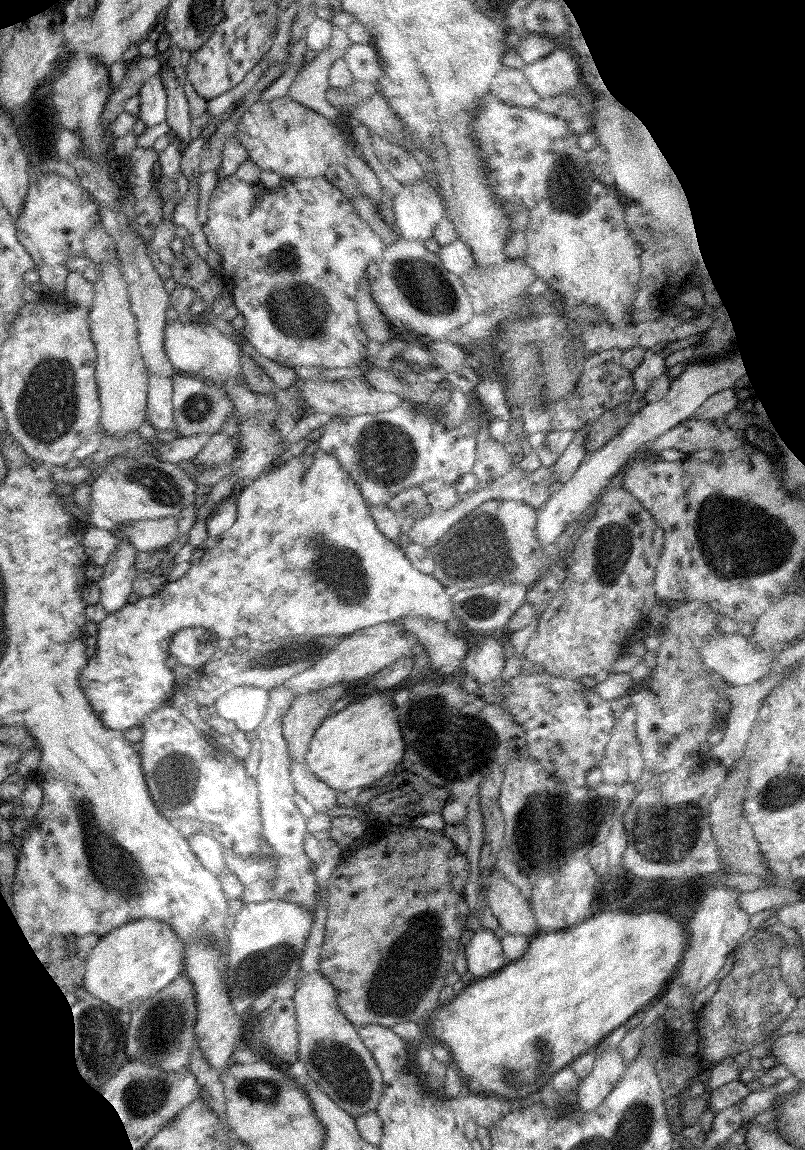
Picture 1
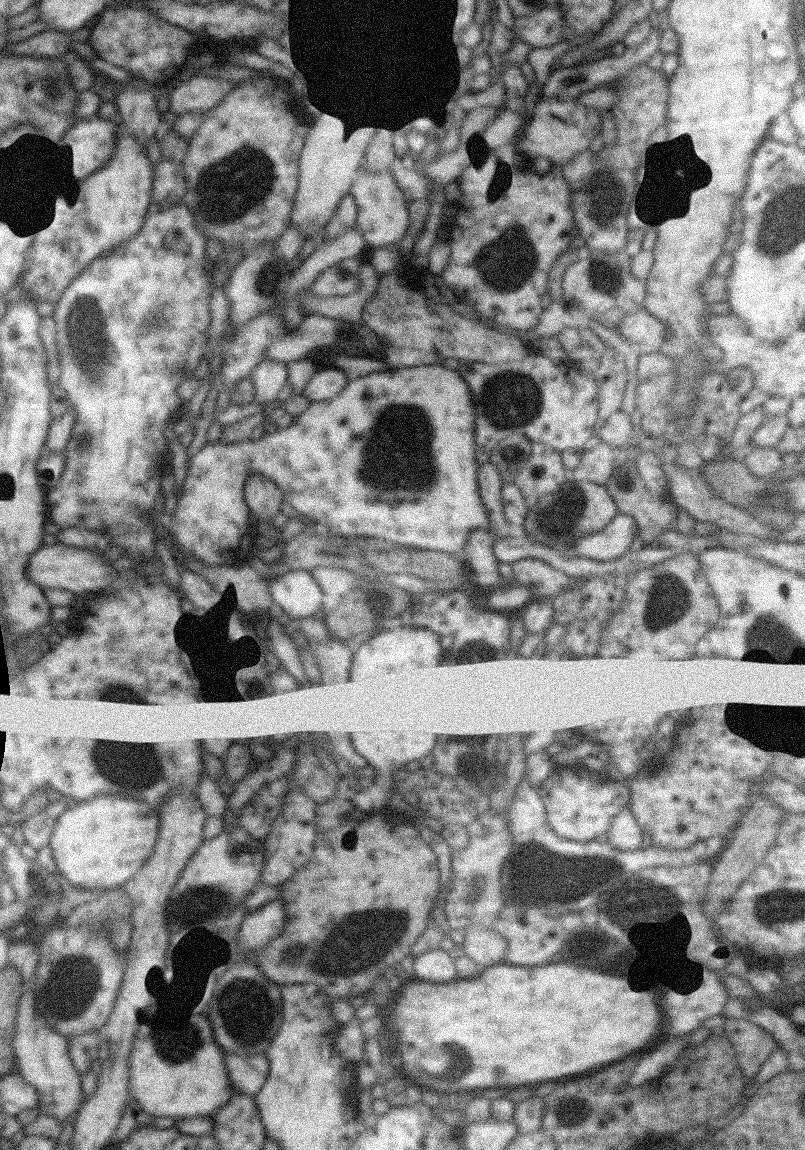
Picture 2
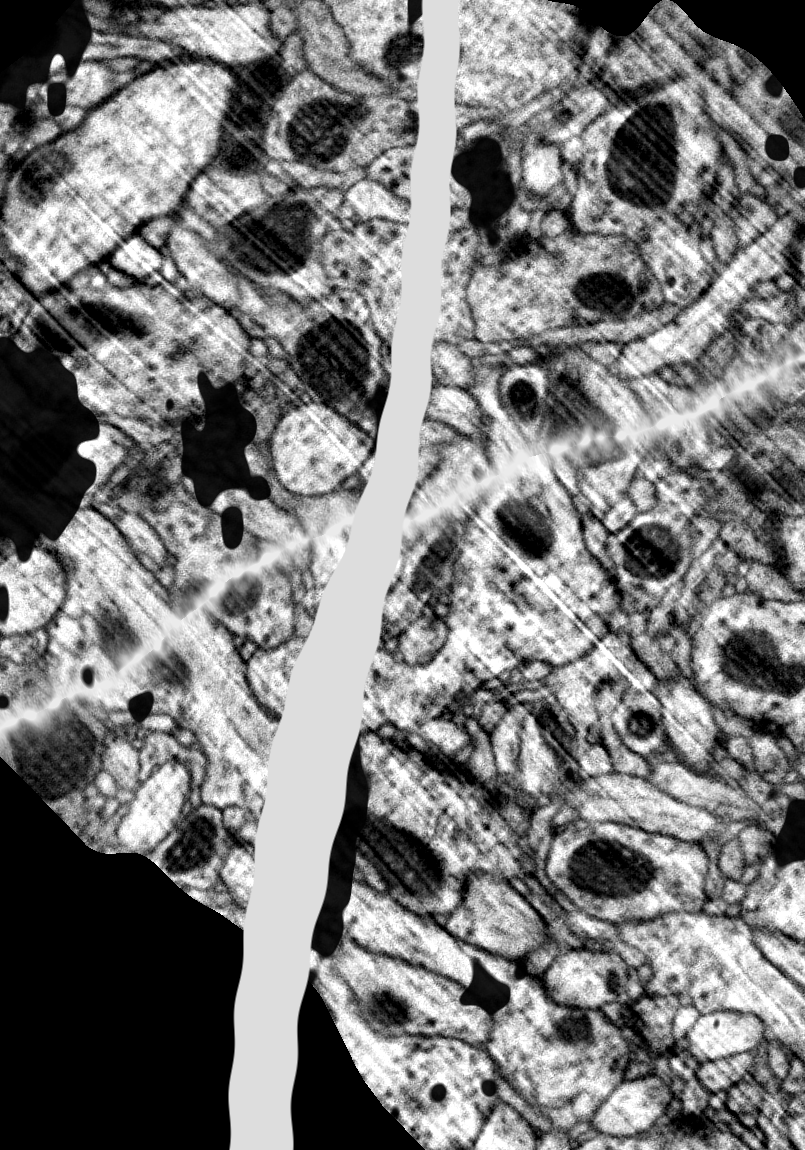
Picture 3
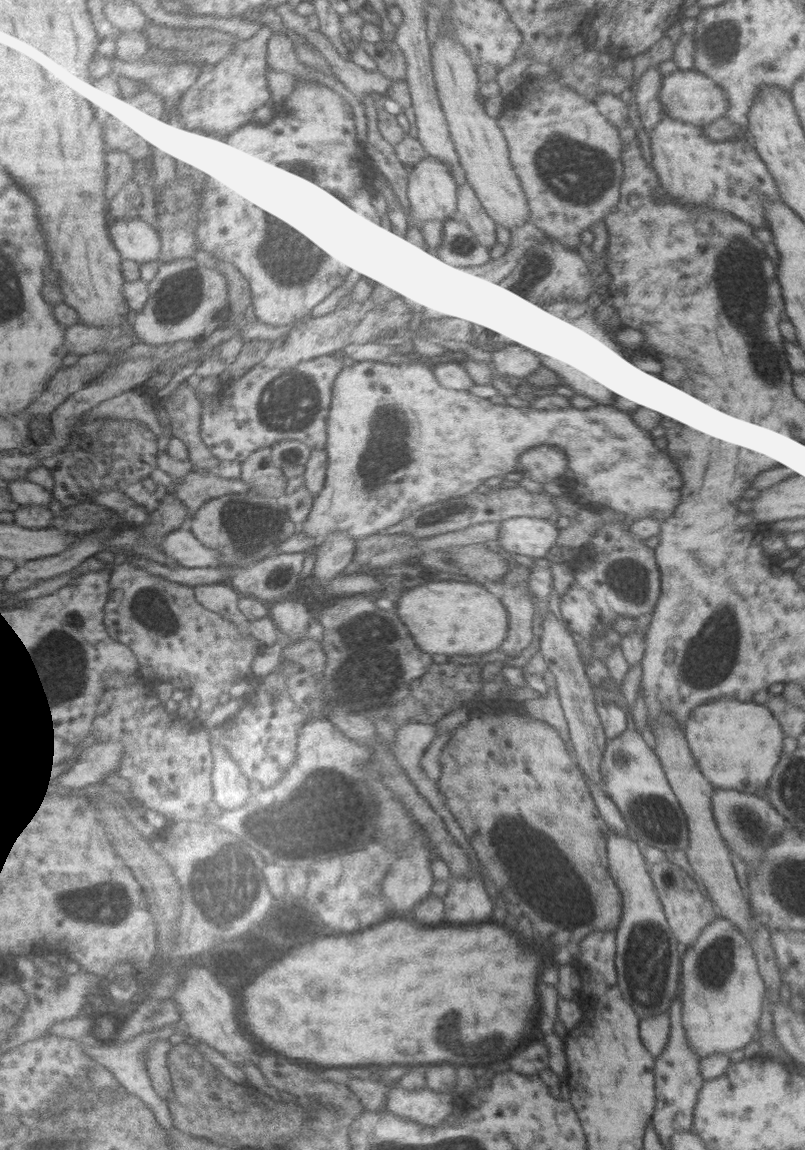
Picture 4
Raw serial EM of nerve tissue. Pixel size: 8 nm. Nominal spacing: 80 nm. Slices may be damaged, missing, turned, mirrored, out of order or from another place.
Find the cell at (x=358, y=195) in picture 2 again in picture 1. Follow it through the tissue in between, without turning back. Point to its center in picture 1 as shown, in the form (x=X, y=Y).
(x=193, y=349)

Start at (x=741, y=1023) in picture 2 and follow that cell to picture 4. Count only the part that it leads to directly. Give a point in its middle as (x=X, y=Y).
(x=159, y=1068)

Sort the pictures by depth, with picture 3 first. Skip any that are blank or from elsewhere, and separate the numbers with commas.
3, 1, 4, 2

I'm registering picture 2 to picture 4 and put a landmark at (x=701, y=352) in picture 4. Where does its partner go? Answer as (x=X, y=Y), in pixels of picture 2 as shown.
(x=141, y=419)

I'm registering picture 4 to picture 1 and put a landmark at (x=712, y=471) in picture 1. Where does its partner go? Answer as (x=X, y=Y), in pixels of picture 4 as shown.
(x=35, y=617)

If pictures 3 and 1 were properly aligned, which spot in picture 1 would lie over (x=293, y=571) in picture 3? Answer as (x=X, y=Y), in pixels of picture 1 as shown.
(x=216, y=731)

